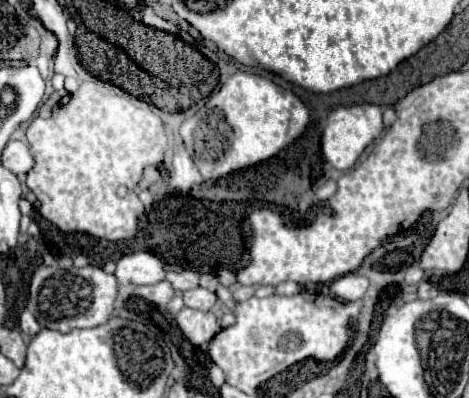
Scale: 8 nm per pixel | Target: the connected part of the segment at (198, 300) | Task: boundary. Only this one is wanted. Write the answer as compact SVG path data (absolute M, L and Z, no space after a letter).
M194 288L194 290L186 290L182 294L182 300L184 300L184 306L188 308L194 308L194 310L210 310L218 296L214 292L208 292L206 288Z

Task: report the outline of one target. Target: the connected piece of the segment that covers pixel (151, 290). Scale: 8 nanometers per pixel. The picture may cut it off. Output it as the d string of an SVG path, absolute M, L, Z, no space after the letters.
M164 280L164 282L154 284L154 286L138 286L134 290L134 296L140 296L140 298L156 304L158 308L162 308L162 306L166 306L172 300L174 288Z

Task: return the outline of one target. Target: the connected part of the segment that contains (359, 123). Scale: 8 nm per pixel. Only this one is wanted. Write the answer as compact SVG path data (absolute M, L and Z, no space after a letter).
M356 104L356 106L340 106L328 114L328 124L322 132L322 154L326 162L330 162L336 170L350 170L364 148L382 134L382 110L376 104Z

